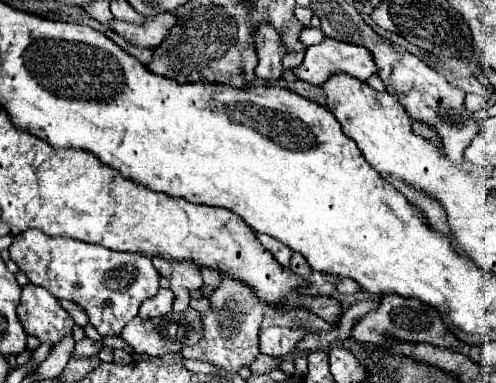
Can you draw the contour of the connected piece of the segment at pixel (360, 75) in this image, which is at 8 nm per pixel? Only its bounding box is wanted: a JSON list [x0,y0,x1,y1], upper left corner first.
[294,38,378,86]

